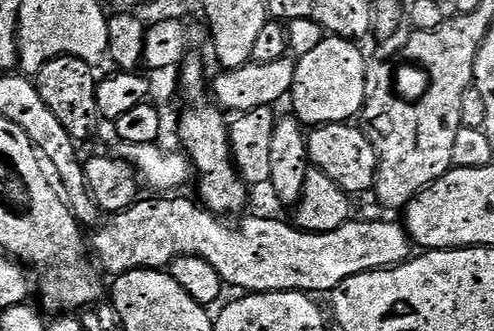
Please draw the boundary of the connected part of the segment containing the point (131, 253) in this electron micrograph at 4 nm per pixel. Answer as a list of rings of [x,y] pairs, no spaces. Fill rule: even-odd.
[[[178,197],[178,198],[175,199],[175,201],[168,202],[167,205],[164,206],[163,209],[160,210],[159,213],[155,215],[155,217],[146,217],[145,211],[142,210],[142,209],[138,209],[139,207],[131,208],[129,211],[124,212],[124,213],[115,213],[115,214],[113,214],[113,216],[111,216],[109,218],[109,220],[107,220],[107,221],[110,221],[110,222],[108,222],[107,225],[106,225],[106,233],[96,234],[95,237],[94,237],[94,241],[93,241],[93,237],[92,237],[93,252],[94,252],[94,249],[95,249],[95,251],[98,252],[99,255],[103,257],[103,261],[102,261],[103,266],[101,265],[101,268],[103,270],[105,270],[105,272],[107,274],[109,274],[108,272],[110,272],[110,275],[121,275],[123,273],[129,273],[130,270],[132,270],[132,269],[141,269],[141,268],[143,268],[143,269],[157,269],[159,271],[162,271],[162,270],[165,270],[167,268],[167,266],[169,266],[170,262],[174,260],[176,255],[193,255],[193,256],[196,256],[196,257],[202,257],[203,259],[205,259],[205,261],[207,261],[207,263],[209,265],[211,265],[212,268],[219,275],[222,276],[222,280],[223,280],[223,282],[225,282],[225,284],[227,286],[235,285],[236,288],[242,289],[242,290],[238,290],[238,291],[245,291],[247,294],[251,294],[251,293],[288,293],[288,292],[291,292],[291,291],[297,291],[297,292],[300,292],[300,293],[309,293],[311,295],[319,295],[318,293],[329,294],[331,291],[333,291],[333,289],[335,289],[340,284],[341,281],[343,281],[344,279],[348,279],[352,275],[360,275],[361,273],[367,273],[368,271],[372,271],[373,269],[387,269],[391,265],[399,265],[404,261],[409,261],[411,256],[412,256],[412,242],[410,240],[409,233],[406,232],[405,228],[403,228],[403,226],[401,224],[393,225],[393,223],[390,222],[390,221],[357,221],[357,219],[351,219],[351,220],[347,221],[346,224],[341,225],[339,227],[339,229],[337,229],[336,231],[328,231],[327,233],[306,233],[303,229],[299,229],[299,228],[295,227],[293,224],[291,224],[291,222],[289,220],[286,220],[287,222],[286,221],[273,221],[273,219],[270,218],[270,217],[246,217],[246,216],[243,216],[241,219],[238,219],[238,220],[243,219],[243,221],[238,221],[238,222],[235,223],[235,225],[229,225],[229,223],[226,222],[226,221],[229,221],[229,220],[219,219],[217,216],[215,216],[215,214],[207,211],[205,208],[199,207],[197,204],[195,204],[195,205],[196,206],[194,206],[193,203],[190,202],[190,201],[185,201],[185,199],[182,198],[182,197]]]

